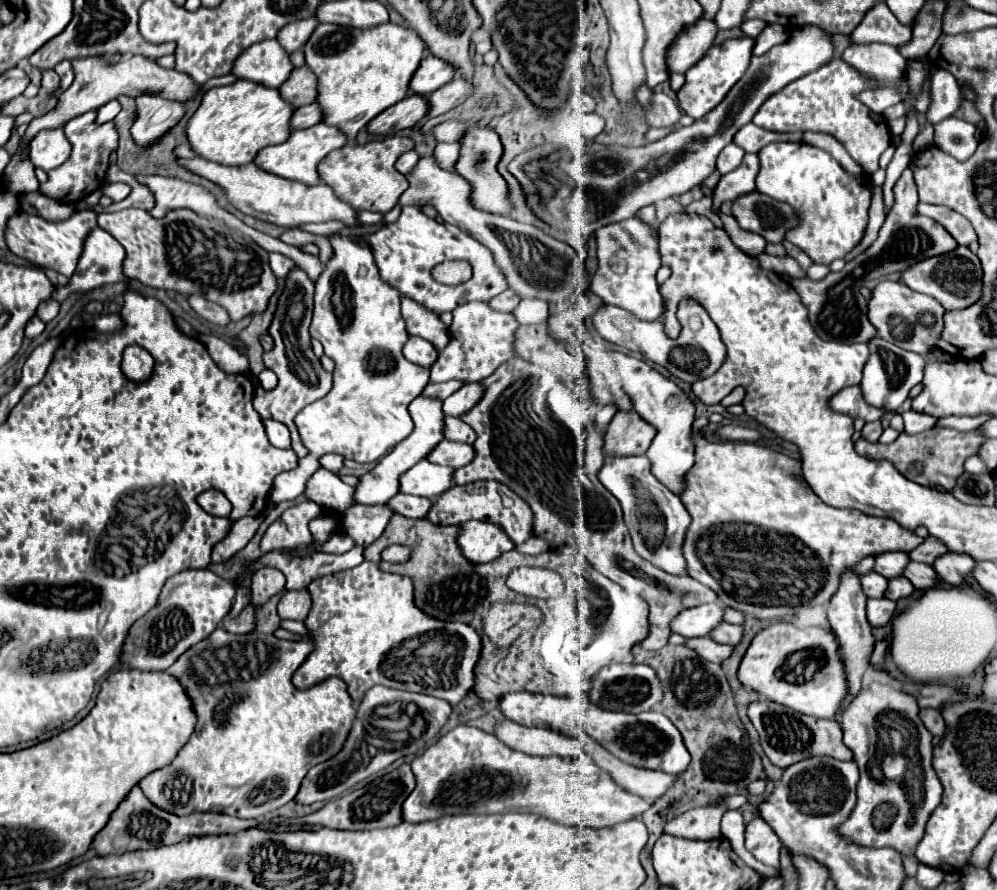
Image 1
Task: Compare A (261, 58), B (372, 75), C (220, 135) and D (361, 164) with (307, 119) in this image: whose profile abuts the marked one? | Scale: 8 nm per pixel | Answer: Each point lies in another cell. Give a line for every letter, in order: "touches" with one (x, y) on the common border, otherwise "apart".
A: apart
B: touches (320, 110)
C: touches (290, 119)
D: apart

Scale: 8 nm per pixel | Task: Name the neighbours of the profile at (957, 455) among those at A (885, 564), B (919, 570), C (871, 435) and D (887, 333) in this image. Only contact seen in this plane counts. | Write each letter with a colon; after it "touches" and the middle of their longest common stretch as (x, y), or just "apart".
A: apart
B: apart
C: touches (869, 441)
D: apart

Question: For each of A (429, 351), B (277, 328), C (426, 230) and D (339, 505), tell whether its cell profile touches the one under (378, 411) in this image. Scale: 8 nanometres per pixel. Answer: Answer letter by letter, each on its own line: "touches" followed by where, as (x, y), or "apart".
A: touches (410, 361)
B: touches (302, 409)
C: touches (379, 274)
D: touches (307, 478)

